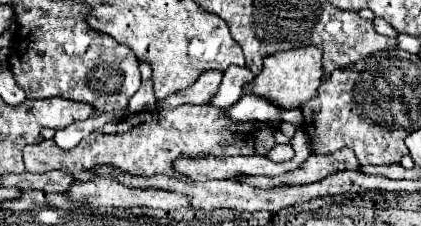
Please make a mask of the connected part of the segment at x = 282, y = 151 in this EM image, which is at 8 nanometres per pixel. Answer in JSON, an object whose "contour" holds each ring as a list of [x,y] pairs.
{"contour":[[[288,143],[288,145],[274,145],[270,151],[268,151],[268,157],[276,163],[286,163],[286,161],[292,161],[294,159],[294,147]]]}

